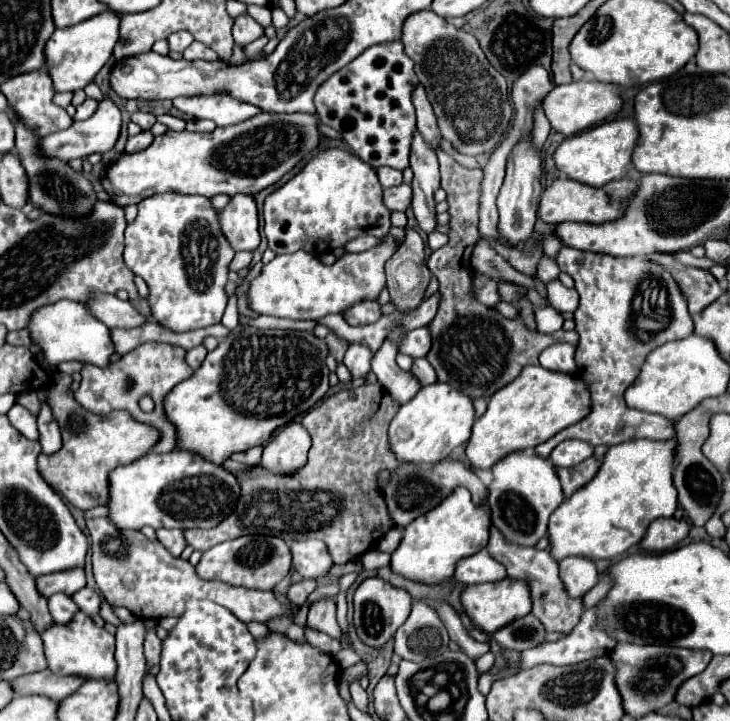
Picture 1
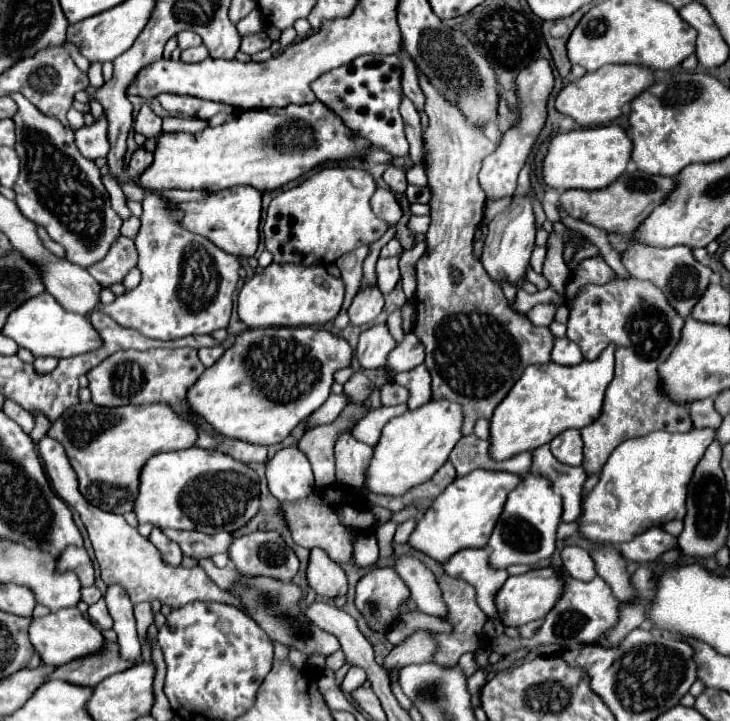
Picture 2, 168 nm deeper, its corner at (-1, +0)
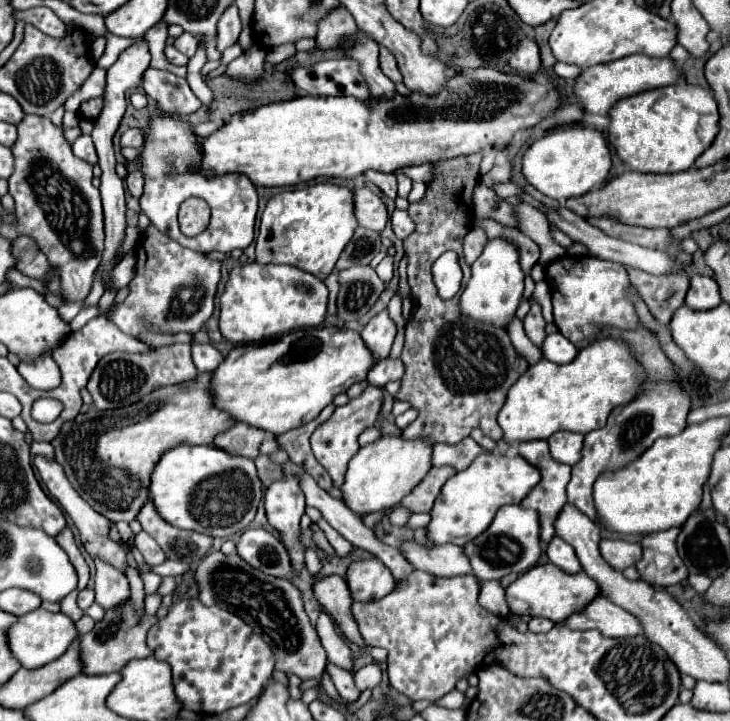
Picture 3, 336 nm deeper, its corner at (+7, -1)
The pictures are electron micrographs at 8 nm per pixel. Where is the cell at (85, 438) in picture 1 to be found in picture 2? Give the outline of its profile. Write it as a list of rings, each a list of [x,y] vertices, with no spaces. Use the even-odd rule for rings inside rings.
[[[81,402],[51,424],[47,436],[63,444],[69,462],[77,472],[79,490],[89,502],[105,512],[129,514],[139,494],[139,474],[145,462],[159,452],[191,448],[197,440],[197,426],[183,420],[165,402],[119,408],[99,408],[91,402]]]

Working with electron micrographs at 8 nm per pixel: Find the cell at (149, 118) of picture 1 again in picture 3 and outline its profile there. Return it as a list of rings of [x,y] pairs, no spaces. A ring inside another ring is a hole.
[[[127,129],[123,135],[121,135],[121,145],[123,147],[135,147],[135,149],[141,149],[143,147],[143,141],[145,141],[145,131],[143,129]]]

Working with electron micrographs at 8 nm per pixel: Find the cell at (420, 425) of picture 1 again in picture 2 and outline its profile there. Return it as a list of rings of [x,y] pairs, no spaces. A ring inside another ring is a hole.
[[[431,400],[415,412],[407,410],[405,414],[389,420],[365,470],[365,488],[381,496],[401,496],[427,482],[447,462],[453,446],[459,442],[461,422],[463,412],[459,404],[451,404],[447,400]]]

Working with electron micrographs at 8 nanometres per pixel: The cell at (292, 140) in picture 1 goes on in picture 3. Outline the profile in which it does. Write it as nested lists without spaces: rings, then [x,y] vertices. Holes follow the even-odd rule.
[[[489,67],[483,69],[471,69],[471,71],[463,71],[461,75],[449,77],[447,87],[435,95],[435,97],[423,97],[419,93],[413,93],[411,97],[401,97],[397,95],[393,101],[357,101],[355,97],[295,97],[291,101],[279,101],[279,103],[269,103],[263,107],[257,107],[253,111],[243,111],[243,113],[235,113],[233,119],[229,119],[223,127],[219,127],[215,133],[211,133],[209,137],[199,139],[199,147],[201,147],[201,161],[193,163],[195,173],[201,173],[205,177],[221,177],[227,173],[243,173],[247,175],[257,187],[283,187],[283,185],[299,185],[305,181],[311,181],[315,177],[355,177],[365,173],[367,169],[375,169],[375,171],[383,171],[383,173],[393,173],[399,167],[407,167],[407,165],[415,165],[415,163],[435,163],[441,159],[449,159],[449,157],[457,157],[457,155],[469,155],[469,153],[477,153],[483,147],[491,145],[491,147],[503,147],[511,141],[513,133],[519,129],[529,129],[535,127],[541,117],[553,113],[559,107],[559,95],[555,91],[555,87],[549,81],[525,81],[519,75],[507,75]]]

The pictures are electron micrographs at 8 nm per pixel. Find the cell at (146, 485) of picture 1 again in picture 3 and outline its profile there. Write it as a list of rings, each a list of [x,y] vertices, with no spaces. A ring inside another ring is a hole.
[[[179,445],[155,465],[147,501],[173,527],[211,537],[233,537],[253,521],[261,501],[261,481],[255,463],[247,457],[229,455],[215,445]]]

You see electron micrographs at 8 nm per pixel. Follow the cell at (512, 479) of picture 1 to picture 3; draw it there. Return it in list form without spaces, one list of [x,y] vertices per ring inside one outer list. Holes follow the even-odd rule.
[[[503,505],[485,533],[465,545],[465,553],[469,555],[475,577],[479,577],[481,581],[499,581],[509,573],[525,573],[527,569],[537,565],[541,557],[539,515],[533,509],[523,509],[523,505]]]

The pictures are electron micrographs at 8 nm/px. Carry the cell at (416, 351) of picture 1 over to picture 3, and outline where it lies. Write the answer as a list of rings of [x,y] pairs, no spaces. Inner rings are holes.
[[[385,357],[385,359],[379,359],[367,373],[367,381],[369,385],[375,385],[375,387],[383,387],[387,381],[399,381],[403,377],[405,369],[403,369],[403,361],[401,357],[393,359],[393,357]]]

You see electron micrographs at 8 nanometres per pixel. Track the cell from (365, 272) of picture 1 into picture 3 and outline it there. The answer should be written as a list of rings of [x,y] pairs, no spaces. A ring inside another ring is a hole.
[[[235,265],[221,295],[219,329],[231,343],[261,343],[295,329],[317,327],[325,321],[327,295],[323,281],[289,265]]]

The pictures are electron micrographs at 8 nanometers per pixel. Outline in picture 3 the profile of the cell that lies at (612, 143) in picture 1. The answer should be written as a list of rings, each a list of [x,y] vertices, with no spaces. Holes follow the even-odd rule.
[[[565,127],[537,139],[523,155],[525,179],[543,195],[563,203],[569,197],[579,197],[595,187],[601,187],[611,169],[611,151],[605,137],[591,127]]]

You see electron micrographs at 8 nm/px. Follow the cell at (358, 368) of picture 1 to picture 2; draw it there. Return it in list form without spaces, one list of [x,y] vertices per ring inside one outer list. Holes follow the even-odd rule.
[[[375,324],[359,336],[355,358],[363,368],[383,368],[387,362],[387,354],[395,348],[395,344],[397,342],[393,340],[387,324]]]

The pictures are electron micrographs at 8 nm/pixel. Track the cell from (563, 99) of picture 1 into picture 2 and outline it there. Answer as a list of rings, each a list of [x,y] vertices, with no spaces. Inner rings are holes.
[[[607,64],[595,72],[587,72],[577,82],[567,84],[559,92],[555,106],[561,114],[571,116],[581,126],[599,126],[613,122],[617,116],[621,116],[621,108],[635,96],[639,96],[645,88],[649,88],[653,82],[655,72],[647,66],[643,68],[641,64]]]

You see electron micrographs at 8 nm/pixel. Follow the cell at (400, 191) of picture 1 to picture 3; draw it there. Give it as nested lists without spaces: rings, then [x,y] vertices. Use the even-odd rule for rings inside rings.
[[[367,187],[355,191],[355,217],[357,217],[361,227],[373,229],[373,231],[383,231],[387,221],[389,221],[387,207]]]

